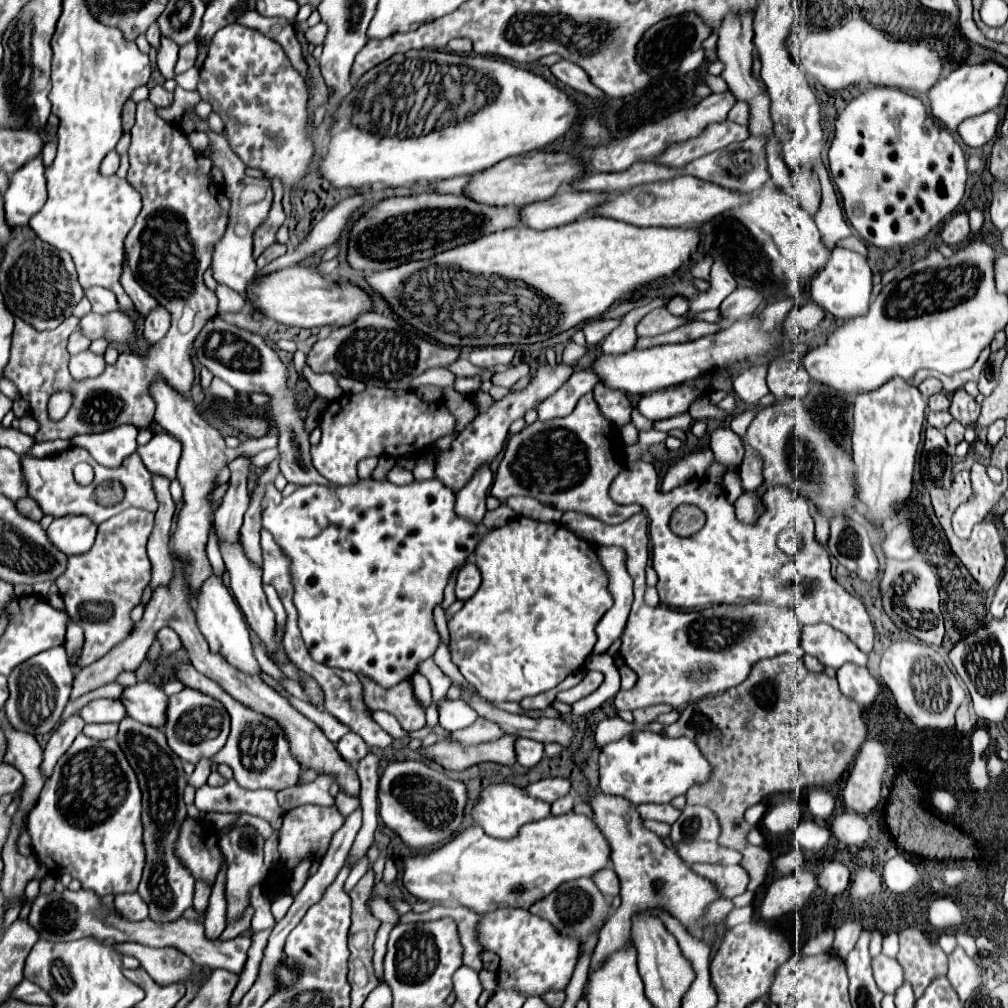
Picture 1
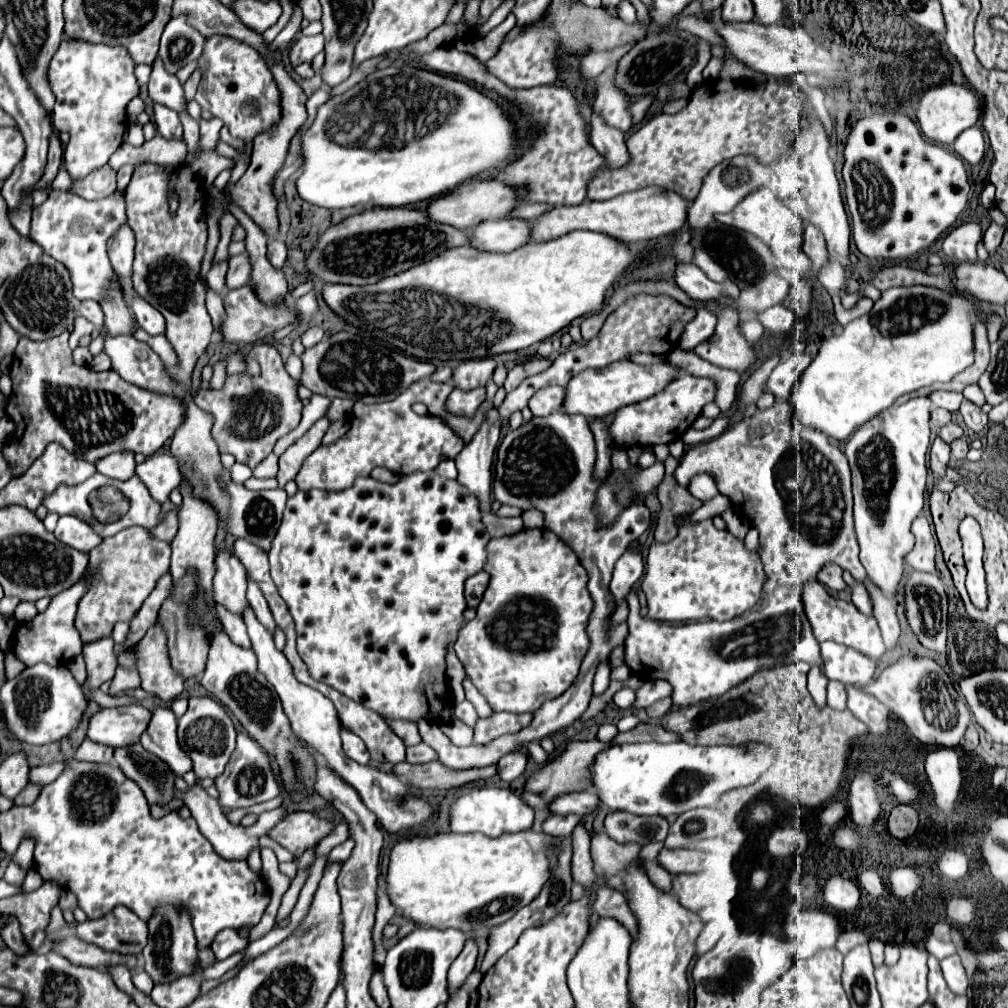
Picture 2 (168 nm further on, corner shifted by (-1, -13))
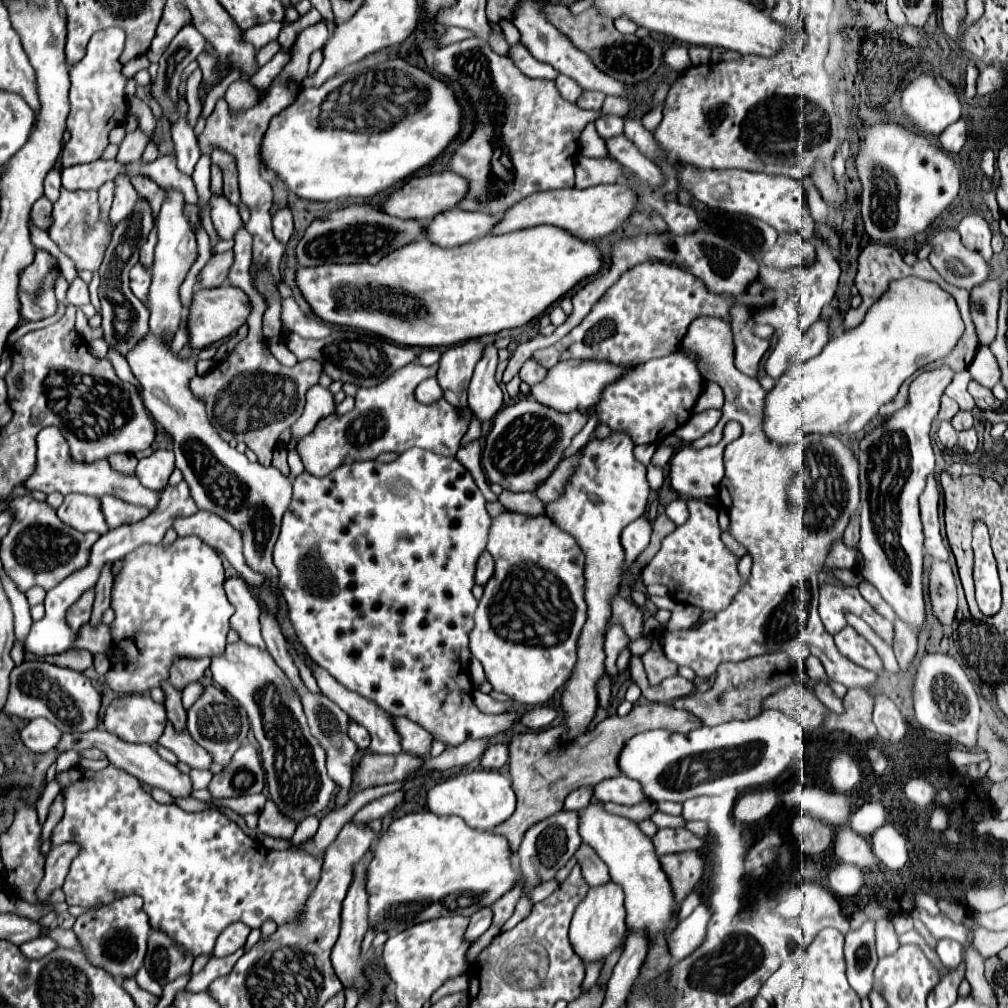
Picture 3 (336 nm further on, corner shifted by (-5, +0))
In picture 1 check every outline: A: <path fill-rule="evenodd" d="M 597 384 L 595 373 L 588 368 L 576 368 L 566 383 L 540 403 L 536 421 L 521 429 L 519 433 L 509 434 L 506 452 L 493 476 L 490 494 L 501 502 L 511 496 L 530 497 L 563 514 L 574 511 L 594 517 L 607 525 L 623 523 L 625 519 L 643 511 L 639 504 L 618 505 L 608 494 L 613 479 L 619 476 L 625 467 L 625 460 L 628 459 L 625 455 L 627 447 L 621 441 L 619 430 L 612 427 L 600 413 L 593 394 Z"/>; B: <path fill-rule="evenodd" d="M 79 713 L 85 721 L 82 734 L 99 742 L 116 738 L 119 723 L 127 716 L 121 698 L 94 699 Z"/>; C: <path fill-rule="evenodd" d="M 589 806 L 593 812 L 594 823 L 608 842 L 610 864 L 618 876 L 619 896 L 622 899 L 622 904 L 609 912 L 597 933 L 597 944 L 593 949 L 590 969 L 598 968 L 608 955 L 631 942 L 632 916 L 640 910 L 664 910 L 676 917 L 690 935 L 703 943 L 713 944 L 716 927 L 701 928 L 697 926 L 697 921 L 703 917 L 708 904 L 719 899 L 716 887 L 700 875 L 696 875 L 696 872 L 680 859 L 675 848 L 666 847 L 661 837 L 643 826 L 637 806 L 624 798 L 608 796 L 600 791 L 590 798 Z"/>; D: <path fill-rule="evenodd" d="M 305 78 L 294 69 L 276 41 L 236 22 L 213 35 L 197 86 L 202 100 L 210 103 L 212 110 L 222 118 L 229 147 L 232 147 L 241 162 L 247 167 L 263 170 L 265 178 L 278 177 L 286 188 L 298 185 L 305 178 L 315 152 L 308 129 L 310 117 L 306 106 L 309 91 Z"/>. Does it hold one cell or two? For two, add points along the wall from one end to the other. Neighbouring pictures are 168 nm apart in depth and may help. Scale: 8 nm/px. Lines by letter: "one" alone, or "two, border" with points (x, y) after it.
A: two, border (592, 392), (583, 394), (573, 409), (561, 417), (546, 420), (537, 419)
B: two, border (85, 724), (104, 722), (116, 722), (118, 724)
C: one
D: one

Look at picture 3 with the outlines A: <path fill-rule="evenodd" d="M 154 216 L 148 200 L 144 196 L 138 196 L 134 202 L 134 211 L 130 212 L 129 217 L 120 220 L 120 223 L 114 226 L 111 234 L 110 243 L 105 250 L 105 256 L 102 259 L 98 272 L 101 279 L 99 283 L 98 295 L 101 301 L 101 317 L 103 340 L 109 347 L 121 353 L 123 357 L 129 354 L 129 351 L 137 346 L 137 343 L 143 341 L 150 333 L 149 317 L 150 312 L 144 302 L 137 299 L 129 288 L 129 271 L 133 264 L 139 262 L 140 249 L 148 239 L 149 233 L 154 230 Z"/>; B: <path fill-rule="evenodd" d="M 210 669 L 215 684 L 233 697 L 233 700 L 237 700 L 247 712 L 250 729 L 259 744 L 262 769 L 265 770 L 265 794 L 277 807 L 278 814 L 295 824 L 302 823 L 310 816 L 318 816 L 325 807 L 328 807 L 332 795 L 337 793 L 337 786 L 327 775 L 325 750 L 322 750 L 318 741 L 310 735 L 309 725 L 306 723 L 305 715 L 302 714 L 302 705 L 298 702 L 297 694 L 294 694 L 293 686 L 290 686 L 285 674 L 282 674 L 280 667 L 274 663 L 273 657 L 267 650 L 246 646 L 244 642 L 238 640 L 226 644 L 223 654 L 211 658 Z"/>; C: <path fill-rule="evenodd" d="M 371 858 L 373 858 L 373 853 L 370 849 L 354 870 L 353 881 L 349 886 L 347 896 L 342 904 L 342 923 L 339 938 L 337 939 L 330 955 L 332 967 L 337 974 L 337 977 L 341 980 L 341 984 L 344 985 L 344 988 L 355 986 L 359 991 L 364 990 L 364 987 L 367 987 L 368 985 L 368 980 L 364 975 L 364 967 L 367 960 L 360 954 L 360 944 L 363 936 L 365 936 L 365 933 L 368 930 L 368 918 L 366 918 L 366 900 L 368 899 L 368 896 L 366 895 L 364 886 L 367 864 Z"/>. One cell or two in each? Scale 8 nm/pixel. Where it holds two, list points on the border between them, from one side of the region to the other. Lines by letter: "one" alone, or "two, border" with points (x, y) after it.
A: one
B: one
C: one

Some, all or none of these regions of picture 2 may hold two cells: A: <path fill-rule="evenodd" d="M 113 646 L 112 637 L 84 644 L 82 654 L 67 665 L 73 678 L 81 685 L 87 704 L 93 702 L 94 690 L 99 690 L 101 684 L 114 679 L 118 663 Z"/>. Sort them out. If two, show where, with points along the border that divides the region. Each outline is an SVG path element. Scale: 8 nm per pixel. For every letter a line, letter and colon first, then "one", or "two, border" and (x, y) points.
A: two, border (82, 654), (86, 677), (81, 686)

